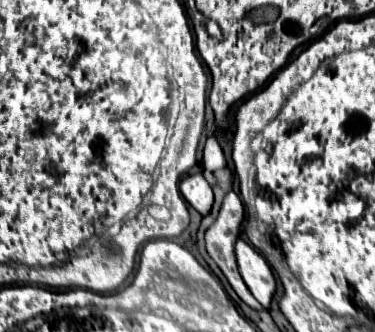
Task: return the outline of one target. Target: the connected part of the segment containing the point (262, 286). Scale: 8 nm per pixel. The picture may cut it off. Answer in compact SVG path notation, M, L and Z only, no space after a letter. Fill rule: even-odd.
M236 240L236 260L238 260L238 270L242 274L242 280L246 282L248 290L252 292L252 296L264 306L268 308L276 290L276 280L274 274L268 266L268 262L244 240Z

